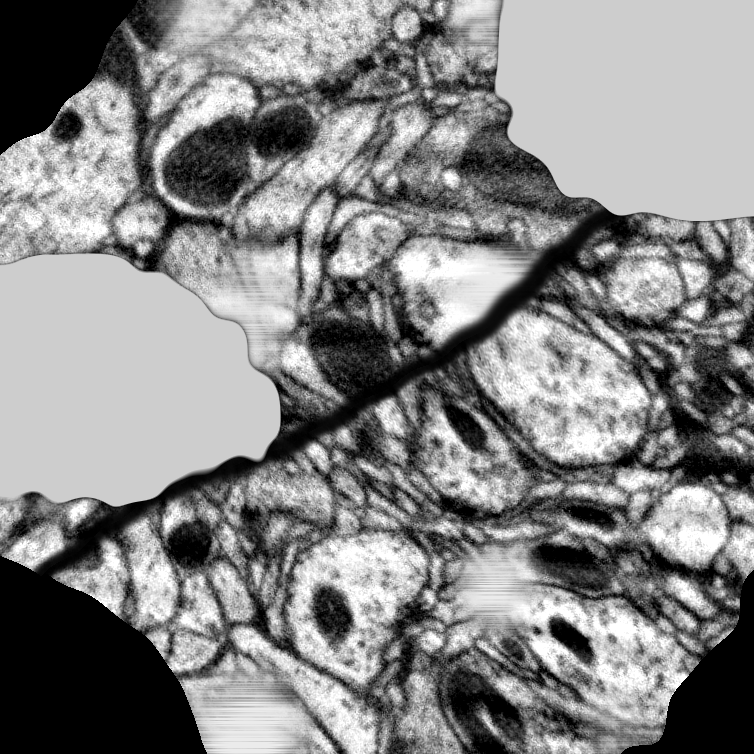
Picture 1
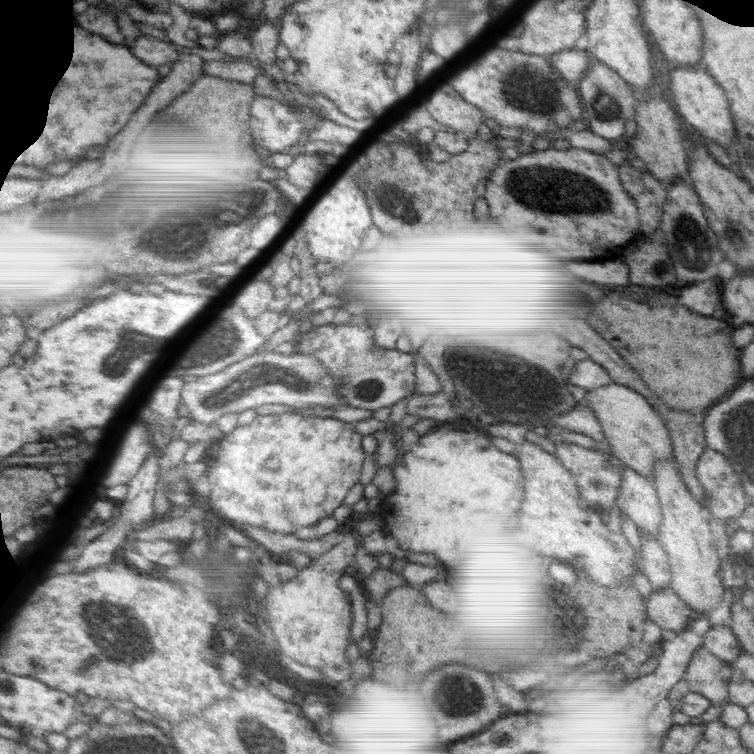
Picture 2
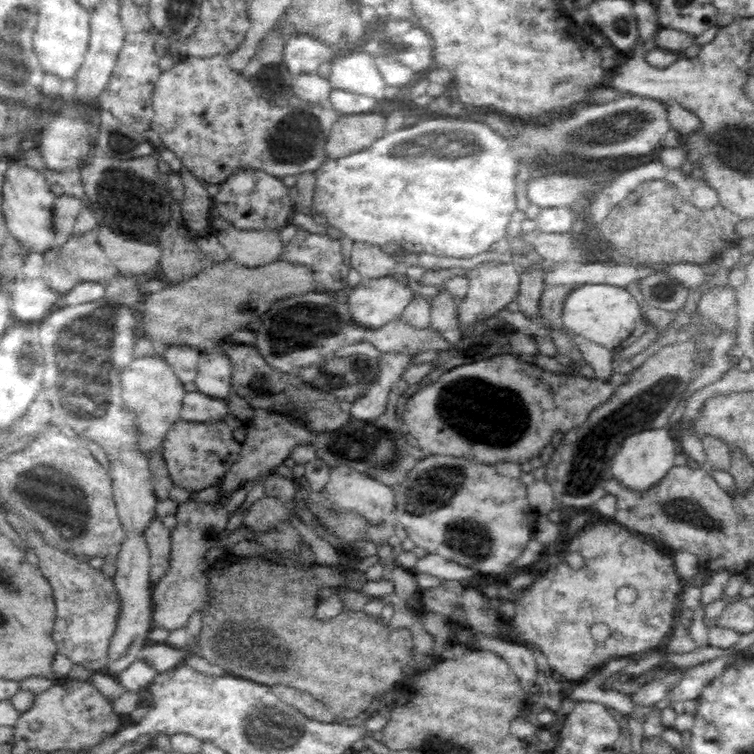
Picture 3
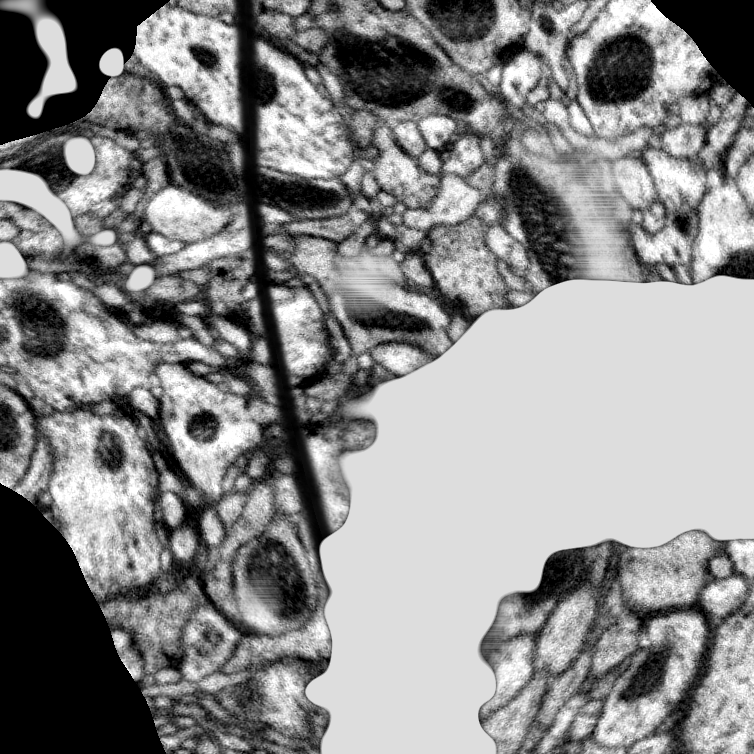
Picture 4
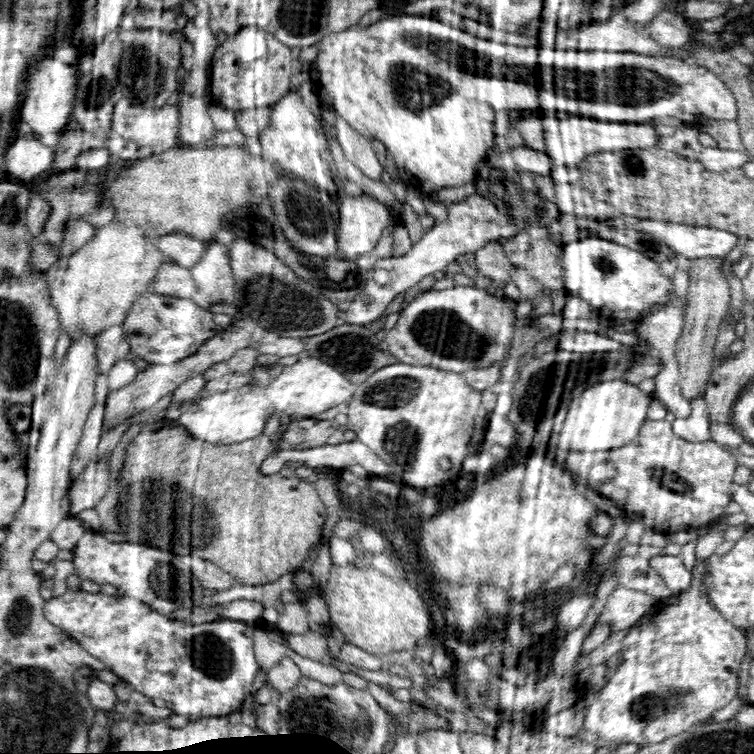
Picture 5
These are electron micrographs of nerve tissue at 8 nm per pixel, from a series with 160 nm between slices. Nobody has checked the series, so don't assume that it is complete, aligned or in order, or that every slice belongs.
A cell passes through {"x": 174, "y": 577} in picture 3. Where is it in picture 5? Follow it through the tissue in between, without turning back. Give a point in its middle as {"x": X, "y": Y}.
{"x": 88, "y": 490}

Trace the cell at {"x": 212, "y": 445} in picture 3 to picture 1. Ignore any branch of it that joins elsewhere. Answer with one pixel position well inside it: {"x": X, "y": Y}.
{"x": 366, "y": 240}

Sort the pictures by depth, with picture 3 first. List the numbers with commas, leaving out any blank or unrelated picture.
3, 5, 1, 2, 4

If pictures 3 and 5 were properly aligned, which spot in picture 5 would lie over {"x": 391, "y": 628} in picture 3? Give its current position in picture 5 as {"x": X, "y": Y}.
{"x": 297, "y": 500}

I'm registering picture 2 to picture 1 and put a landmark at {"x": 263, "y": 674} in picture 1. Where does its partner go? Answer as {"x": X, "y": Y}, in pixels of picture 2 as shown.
{"x": 371, "y": 97}

